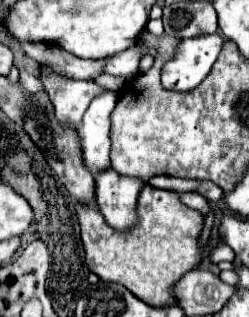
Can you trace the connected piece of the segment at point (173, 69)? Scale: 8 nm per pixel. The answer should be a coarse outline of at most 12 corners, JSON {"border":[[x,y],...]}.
{"border":[[219,34],[181,40],[163,88],[195,90],[221,52]]}

